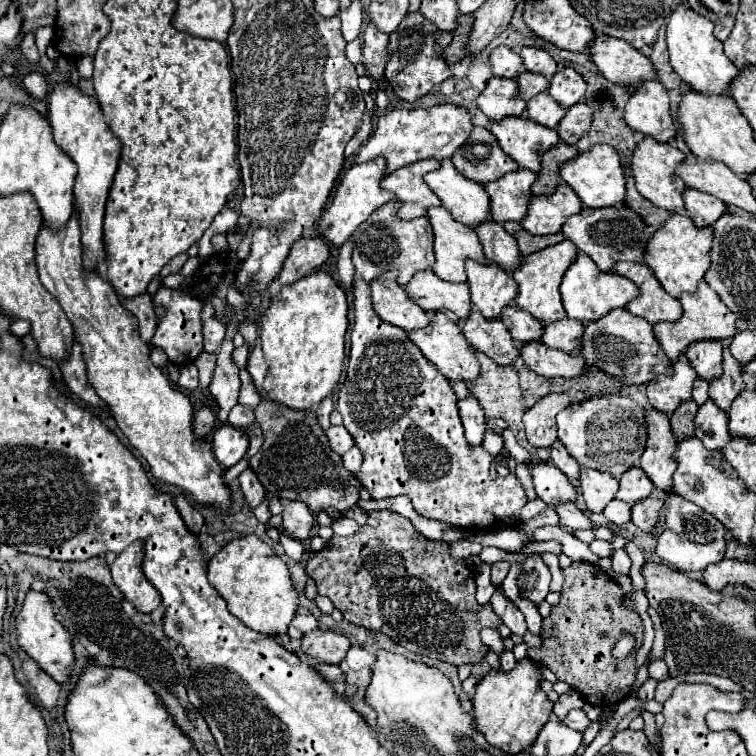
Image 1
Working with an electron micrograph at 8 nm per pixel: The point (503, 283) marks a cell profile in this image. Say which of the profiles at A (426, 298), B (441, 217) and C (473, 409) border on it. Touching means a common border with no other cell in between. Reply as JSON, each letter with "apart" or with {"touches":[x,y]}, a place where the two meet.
{"A":{"touches":[469,294]},"B":{"touches":[473,262]},"C":"apart"}

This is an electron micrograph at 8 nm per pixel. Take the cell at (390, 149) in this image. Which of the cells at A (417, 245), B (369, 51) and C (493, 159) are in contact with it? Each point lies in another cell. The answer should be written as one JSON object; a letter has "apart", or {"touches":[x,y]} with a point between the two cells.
{"A":"apart","B":"apart","C":{"touches":[463,143]}}

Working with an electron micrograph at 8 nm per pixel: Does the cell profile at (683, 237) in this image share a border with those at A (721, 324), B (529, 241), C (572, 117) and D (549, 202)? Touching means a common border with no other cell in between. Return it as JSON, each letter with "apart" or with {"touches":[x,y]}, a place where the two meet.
{"A":{"touches":[693,293]},"B":"apart","C":"apart","D":"apart"}

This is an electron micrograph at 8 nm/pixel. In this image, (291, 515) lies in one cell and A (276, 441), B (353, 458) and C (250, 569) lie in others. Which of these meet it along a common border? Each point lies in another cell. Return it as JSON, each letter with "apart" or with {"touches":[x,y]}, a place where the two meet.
{"A":{"touches":[302,502]},"B":"apart","C":"apart"}

